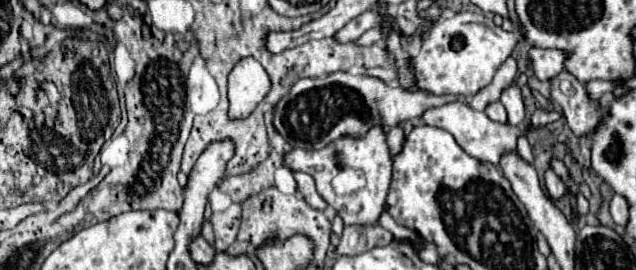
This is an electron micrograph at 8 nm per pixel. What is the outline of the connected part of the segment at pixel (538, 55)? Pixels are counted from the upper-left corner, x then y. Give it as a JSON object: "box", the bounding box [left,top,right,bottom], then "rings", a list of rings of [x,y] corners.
{"box":[529,48,569,80],"rings":[[[529,48],[529,60],[535,76],[539,80],[551,80],[565,70],[565,60],[569,52],[565,50],[543,50],[543,48]]]}

